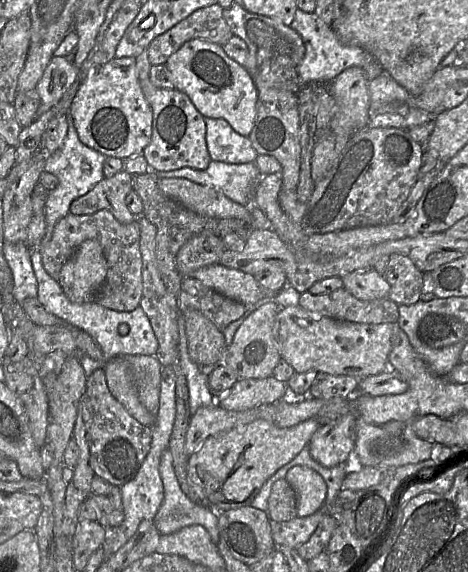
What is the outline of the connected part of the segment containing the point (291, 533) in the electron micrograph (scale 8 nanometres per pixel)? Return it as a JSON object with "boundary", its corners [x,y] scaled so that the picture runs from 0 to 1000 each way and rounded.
{"boundary":[[[686,890],[656,904],[630,904],[611,913],[581,913],[581,939],[592,953],[609,953],[635,960],[654,949],[690,911],[697,893]]]}

